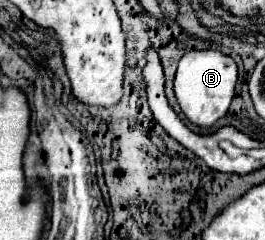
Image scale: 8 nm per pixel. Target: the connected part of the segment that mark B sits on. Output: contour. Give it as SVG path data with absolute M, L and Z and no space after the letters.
M191 50L179 60L175 74L175 98L187 120L199 128L211 128L227 114L235 94L235 82L237 64L229 56L221 54L219 50Z

